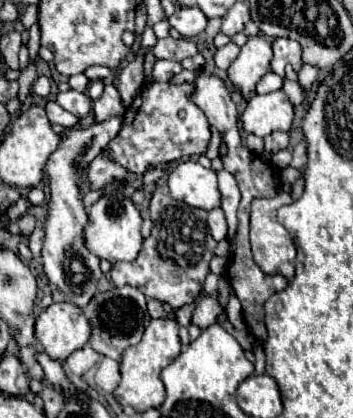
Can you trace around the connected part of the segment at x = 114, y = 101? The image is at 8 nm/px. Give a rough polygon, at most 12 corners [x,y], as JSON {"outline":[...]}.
{"outline":[[113,83],[93,103],[93,121],[123,115],[125,105]]}

